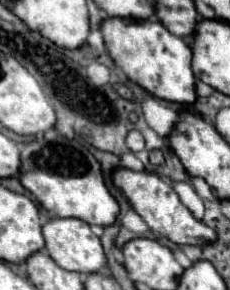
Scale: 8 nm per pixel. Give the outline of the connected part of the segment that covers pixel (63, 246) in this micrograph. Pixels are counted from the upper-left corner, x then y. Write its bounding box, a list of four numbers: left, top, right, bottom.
[43,219,107,273]

